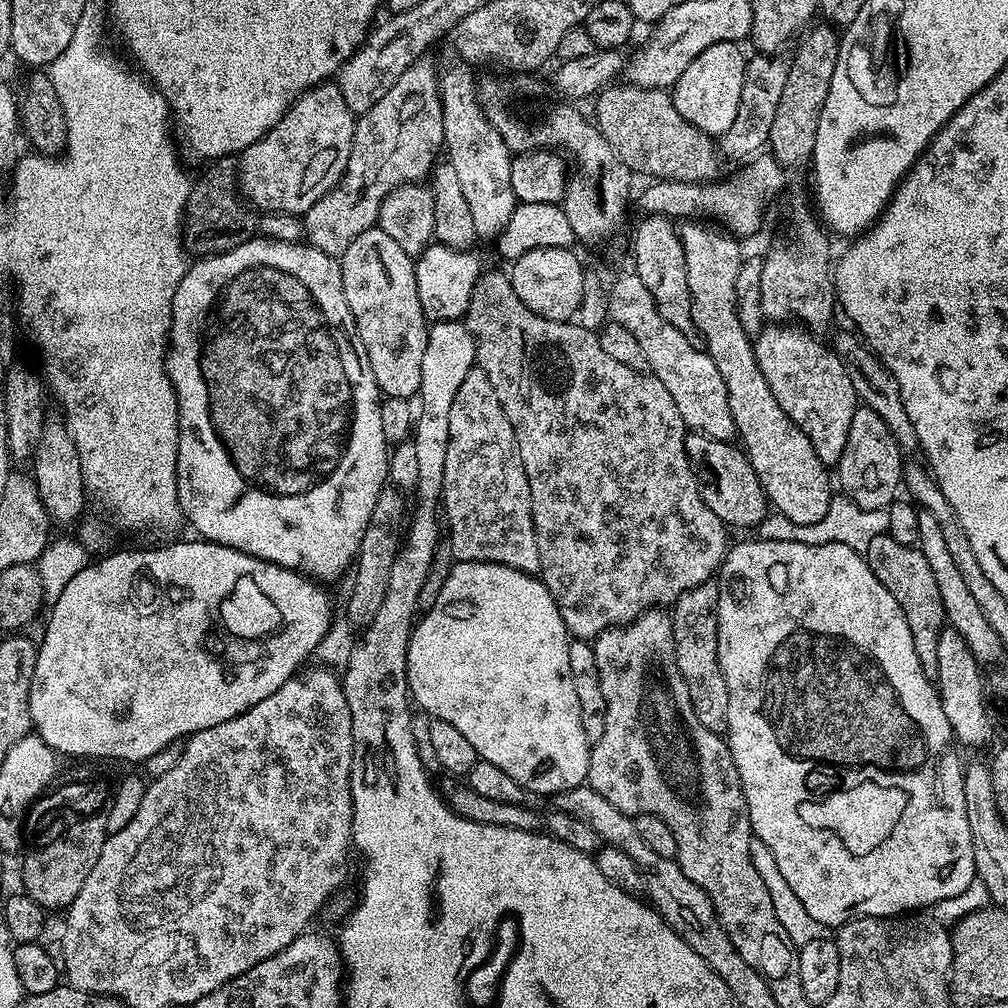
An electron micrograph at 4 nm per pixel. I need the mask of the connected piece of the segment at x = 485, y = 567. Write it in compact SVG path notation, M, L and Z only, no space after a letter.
M462 560L453 565L433 608L425 611L415 621L406 650L408 691L415 707L421 708L419 710L421 713L427 714L434 720L450 722L450 726L457 728L466 737L466 742L474 746L479 759L494 762L498 770L510 774L514 782L521 784L525 793L537 792L540 796L552 798L558 792L565 792L587 781L588 763L592 753L586 734L582 731L582 714L578 714L578 694L574 691L574 678L570 678L569 639L568 628L562 622L562 614L558 614L558 606L550 590L546 590L543 580L537 578L533 573L514 570L510 566Z

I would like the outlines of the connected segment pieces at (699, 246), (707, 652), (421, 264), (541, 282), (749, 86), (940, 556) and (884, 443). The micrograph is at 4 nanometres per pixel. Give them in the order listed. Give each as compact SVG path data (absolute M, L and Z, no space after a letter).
M692 218L681 223L678 228L682 250L686 254L686 282L692 299L692 322L695 331L697 333L700 331L705 336L705 340L702 341L703 347L708 356L714 358L714 366L718 366L722 382L726 382L730 414L736 423L736 436L747 452L749 462L754 466L754 474L758 474L764 493L768 495L769 505L786 518L790 518L791 522L802 524L818 522L825 517L826 510L830 509L834 497L834 484L830 479L829 469L818 458L818 454L814 454L810 438L806 438L806 434L802 434L802 430L798 430L795 422L788 417L786 410L778 406L778 398L774 398L766 378L762 378L762 370L758 370L753 337L748 336L746 330L742 330L742 322L738 322L736 279L742 263L741 241L715 223L699 224L700 222L699 219Z
M715 579L702 582L686 594L679 596L671 605L672 629L674 630L674 654L678 662L678 670L682 674L682 682L686 682L686 690L690 690L690 706L694 706L694 715L706 730L727 733L728 707L730 694L726 694L726 678L722 678L722 666L718 662L718 590L719 583Z
M433 242L415 259L415 285L426 320L433 323L456 320L467 313L473 288L482 274L480 260L474 253Z
M571 247L534 249L511 261L510 268L512 268L512 272L510 271L510 279L514 286L514 294L518 294L518 298L522 298L524 305L530 310L534 310L534 314L538 314L547 320L568 322L575 317L576 311L580 309L582 282L584 281L586 268L585 265L580 265L579 258L572 252L574 251Z
M756 54L745 63L742 82L742 102L738 102L738 115L734 126L719 137L718 147L725 157L733 156L739 162L755 157L767 145L770 138L770 125L774 122L774 113L778 110L778 101L782 99L782 90L786 87L788 64L776 59L772 54Z
M920 508L918 514L918 534L920 535L919 550L930 565L930 570L938 582L938 594L942 594L942 606L944 607L944 619L954 629L966 638L966 644L970 646L970 654L980 665L988 666L995 660L1000 660L1006 655L1003 642L999 640L998 634L994 632L993 626L986 620L986 614L982 612L982 607L974 600L970 594L969 587L966 586L965 579L961 577L953 556L950 555L949 547L946 546L942 536L942 525L930 510Z
M857 407L854 418L850 418L842 458L834 466L839 491L866 511L887 509L901 491L905 463L900 443L886 430L886 422L882 422L874 410Z

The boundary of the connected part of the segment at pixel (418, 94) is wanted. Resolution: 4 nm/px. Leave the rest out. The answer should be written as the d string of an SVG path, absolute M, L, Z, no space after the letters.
M424 58L417 60L405 70L402 78L398 78L398 82L394 82L394 86L390 86L390 90L386 90L377 104L359 113L343 178L322 198L318 198L308 212L303 213L304 235L313 248L333 258L343 256L346 246L350 246L358 234L377 227L382 202L395 188L423 181L433 171L436 151L441 151L444 143L444 107L440 101L437 65L426 61Z

